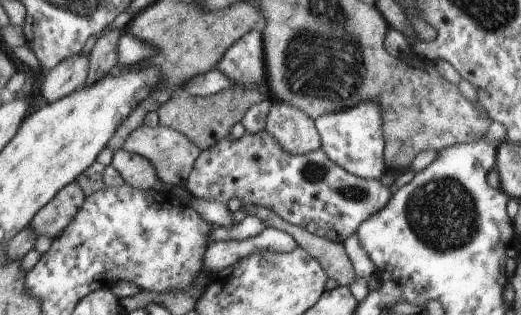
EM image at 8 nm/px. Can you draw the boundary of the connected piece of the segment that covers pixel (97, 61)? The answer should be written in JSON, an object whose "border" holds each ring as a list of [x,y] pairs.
{"border":[[[125,28],[106,31],[96,39],[93,48],[88,53],[88,74],[83,86],[90,85],[117,65],[116,45],[118,39],[125,34]]]}

